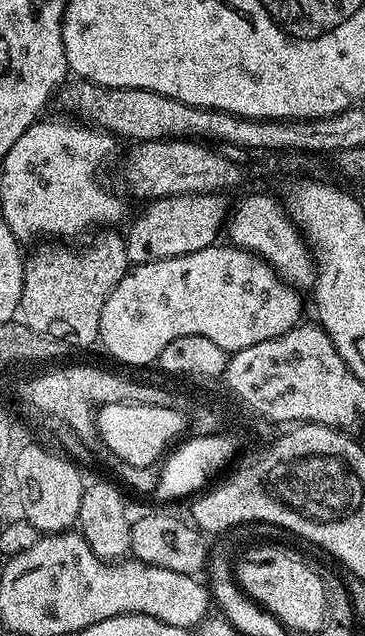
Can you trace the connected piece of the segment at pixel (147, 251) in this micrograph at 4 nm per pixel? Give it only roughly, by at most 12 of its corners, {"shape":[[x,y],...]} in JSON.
{"shape":[[221,194],[148,201],[125,236],[130,265],[218,243]]}

